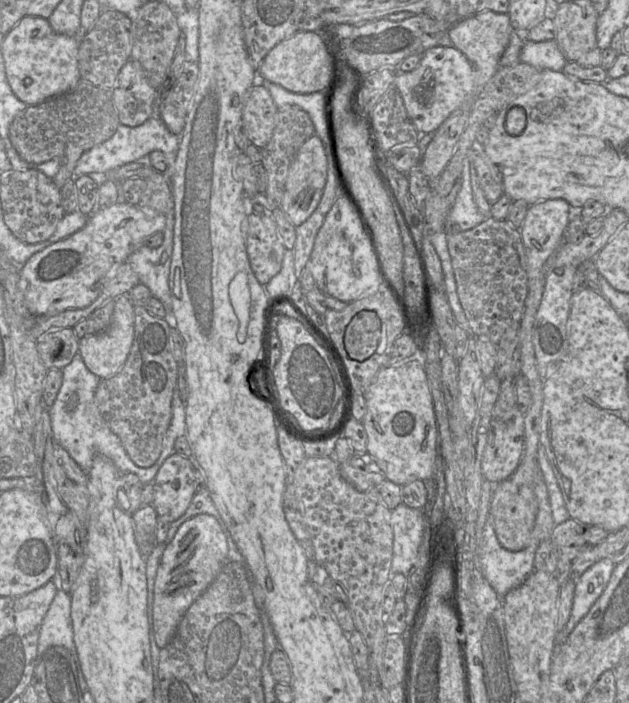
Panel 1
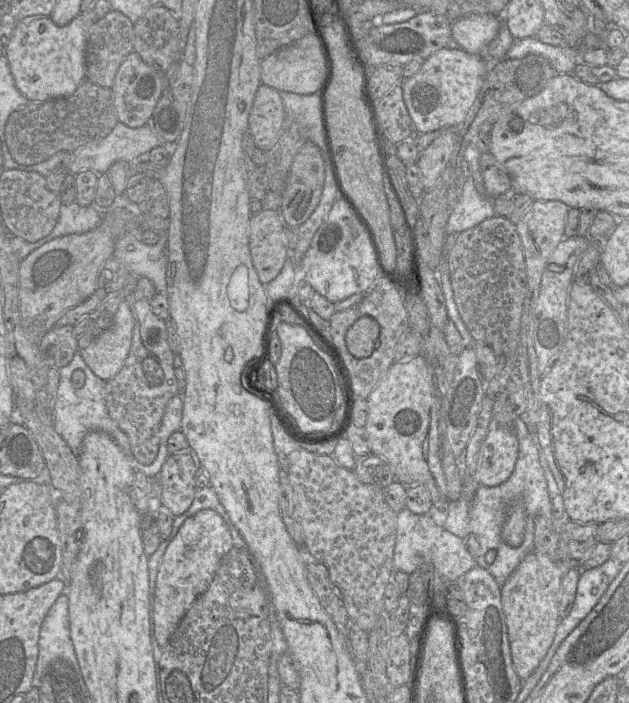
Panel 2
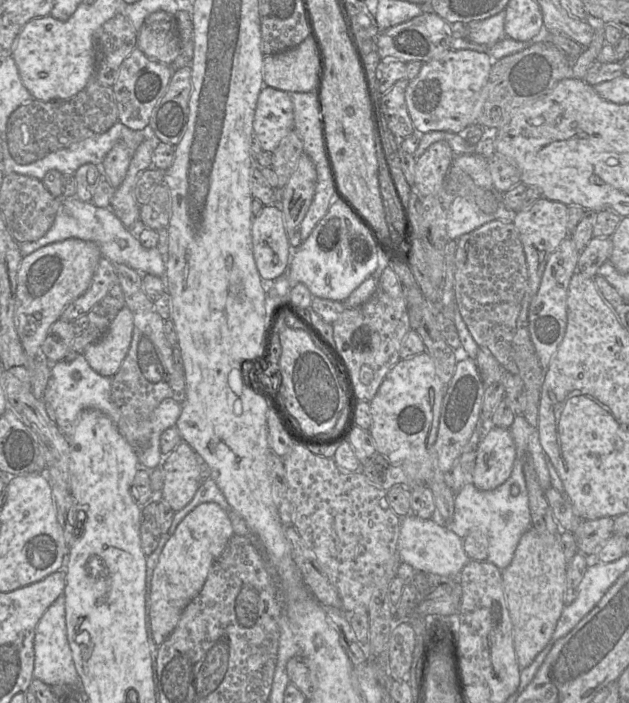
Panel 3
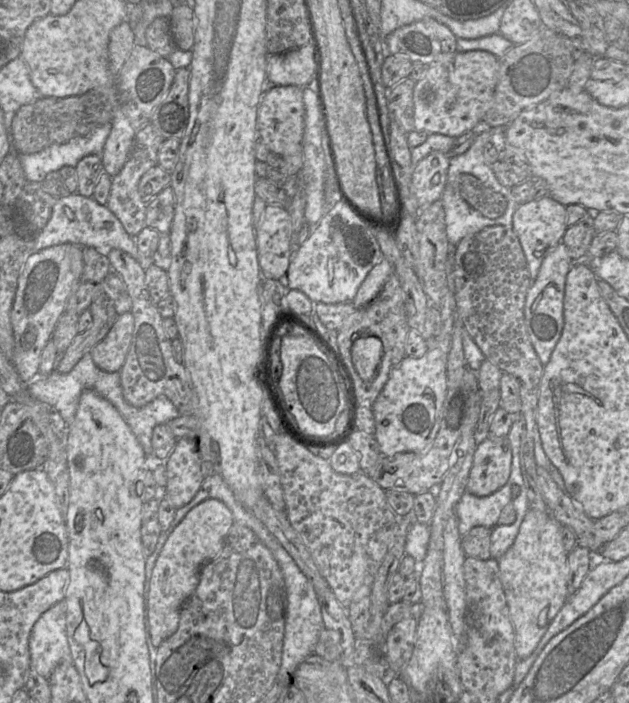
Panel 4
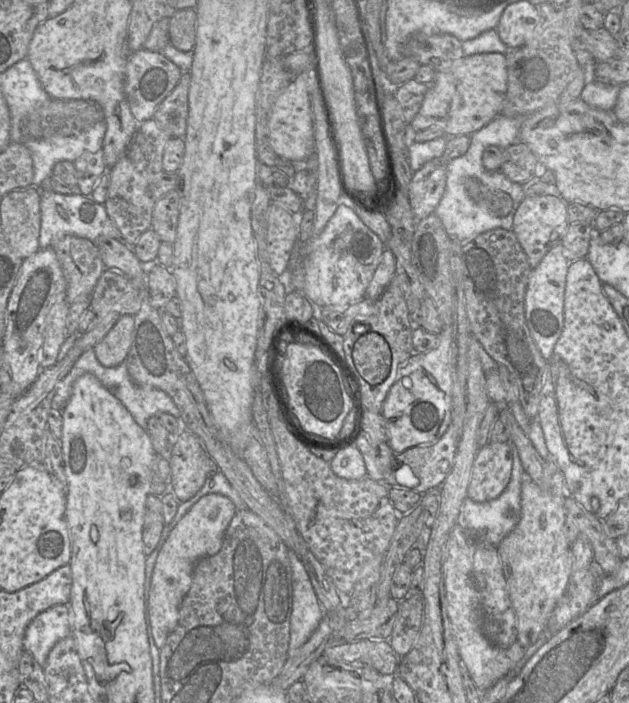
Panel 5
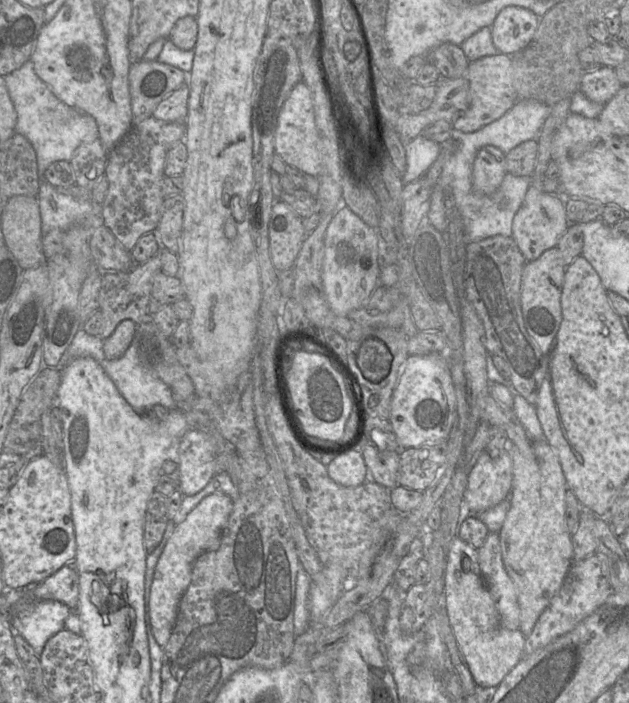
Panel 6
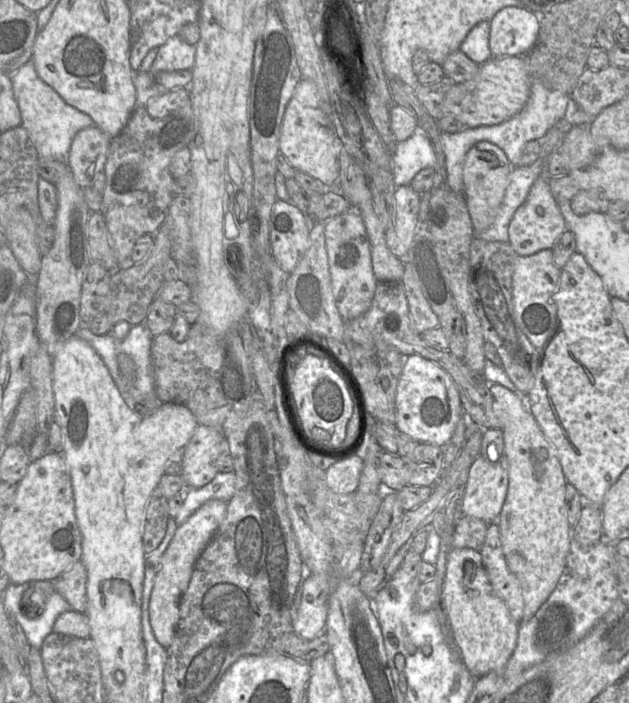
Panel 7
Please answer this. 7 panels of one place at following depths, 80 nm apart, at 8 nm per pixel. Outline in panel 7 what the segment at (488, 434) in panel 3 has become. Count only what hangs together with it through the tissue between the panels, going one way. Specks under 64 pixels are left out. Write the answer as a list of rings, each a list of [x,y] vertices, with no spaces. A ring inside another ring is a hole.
[[[480,455],[472,463],[462,501],[463,516],[470,516],[490,524],[496,522],[504,505],[509,484],[508,460],[504,456],[498,463],[490,464]]]

